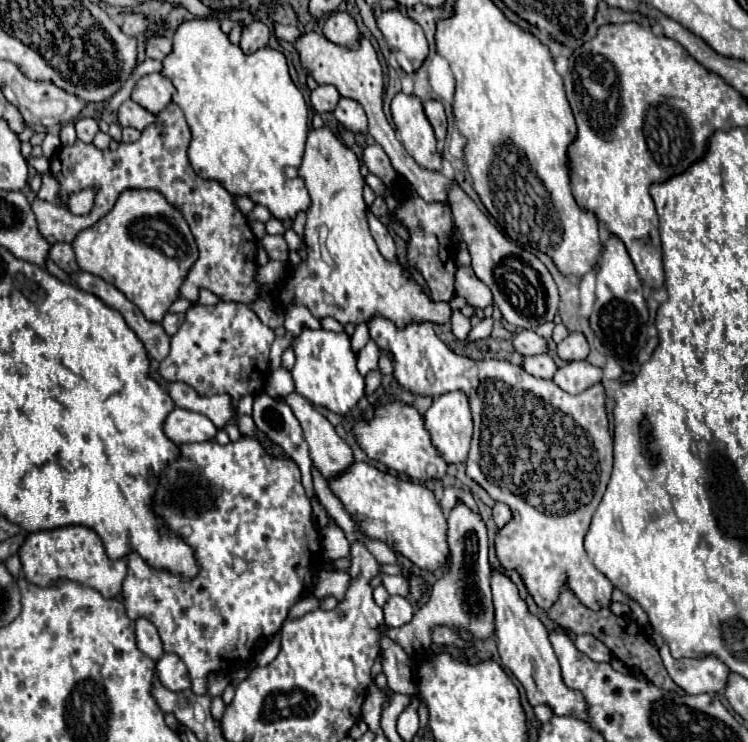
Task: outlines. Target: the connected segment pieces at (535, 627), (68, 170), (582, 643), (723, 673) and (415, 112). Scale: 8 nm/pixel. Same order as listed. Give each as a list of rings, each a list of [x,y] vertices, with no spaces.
[[[493,572],[491,588],[493,588],[493,606],[495,606],[495,634],[497,634],[501,664],[509,668],[513,676],[521,682],[529,704],[531,706],[545,704],[551,708],[555,716],[577,716],[579,720],[589,722],[585,698],[581,696],[581,692],[565,686],[561,678],[559,660],[553,652],[553,646],[549,644],[549,632],[533,614],[529,614],[527,604],[519,598],[517,586],[503,572]]]
[[[169,104],[165,110],[157,114],[157,122],[167,124],[153,124],[141,132],[141,138],[133,144],[119,144],[117,150],[99,150],[95,144],[77,142],[75,146],[61,146],[51,158],[51,172],[59,178],[63,192],[79,192],[85,188],[95,188],[95,204],[89,214],[73,216],[67,208],[45,202],[35,198],[31,208],[37,216],[37,224],[41,234],[47,238],[49,244],[67,242],[71,244],[75,236],[97,224],[101,216],[109,214],[113,204],[117,202],[119,194],[129,188],[147,188],[161,192],[175,208],[181,210],[195,242],[199,246],[199,260],[189,270],[183,286],[181,296],[187,298],[191,304],[197,304],[199,292],[211,290],[223,302],[243,302],[251,304],[259,298],[261,284],[257,282],[257,238],[253,236],[247,218],[235,208],[233,196],[213,180],[199,178],[191,164],[189,164],[189,124],[177,104]]]
[[[579,634],[575,638],[575,644],[577,644],[577,650],[579,652],[587,654],[595,662],[611,662],[611,658],[613,658],[611,652],[609,652],[609,648],[605,648],[605,644],[601,644],[591,634]]]
[[[667,642],[659,648],[659,652],[669,676],[687,694],[717,694],[725,688],[729,668],[719,658],[707,656],[703,660],[675,660]]]
[[[403,92],[395,94],[391,102],[391,116],[405,150],[415,158],[415,162],[429,170],[441,170],[441,156],[435,148],[437,140],[421,100]]]

